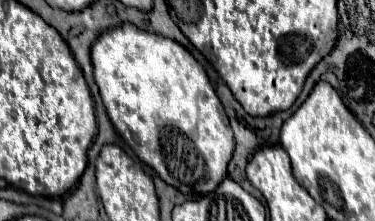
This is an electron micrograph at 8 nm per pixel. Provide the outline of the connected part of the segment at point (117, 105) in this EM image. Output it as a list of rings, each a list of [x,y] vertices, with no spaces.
[[[130,22],[104,30],[92,44],[92,66],[94,80],[100,88],[104,108],[126,144],[134,154],[148,164],[166,184],[174,186],[182,194],[208,194],[216,190],[218,182],[226,176],[226,166],[234,152],[234,136],[218,100],[206,70],[196,62],[196,58],[180,46],[176,40],[166,38],[156,32],[146,32]]]

